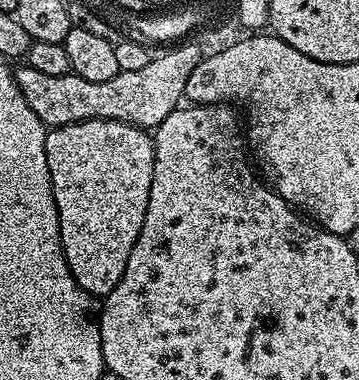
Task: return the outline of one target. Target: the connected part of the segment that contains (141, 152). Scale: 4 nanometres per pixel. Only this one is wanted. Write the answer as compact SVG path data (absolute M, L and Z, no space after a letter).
M81 121L71 125L60 125L51 128L46 135L44 151L48 155L48 171L52 179L52 195L56 199L56 211L60 219L60 243L64 251L64 259L76 279L76 283L84 291L88 291L95 299L105 299L120 283L124 276L124 267L128 267L128 255L132 255L132 247L144 227L144 215L148 211L148 195L152 191L152 167L154 166L154 138L145 129L138 129L128 123L119 121Z

